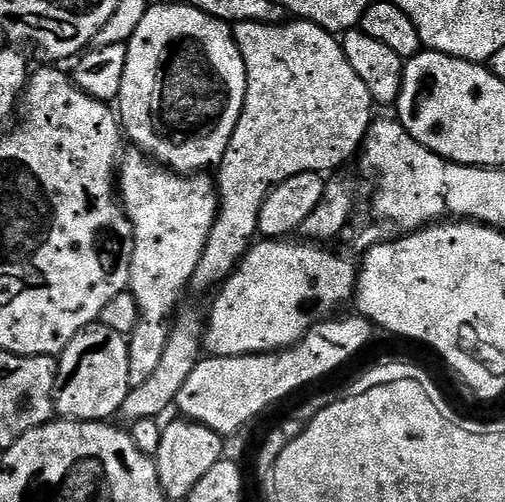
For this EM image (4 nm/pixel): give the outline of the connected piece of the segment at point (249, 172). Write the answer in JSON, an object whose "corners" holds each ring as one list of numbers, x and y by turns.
{"corners":[[289,19,280,25,244,21,233,25,232,30,235,43,239,47,239,55,243,55,247,91,239,123,215,173,215,184,219,190,217,218,207,235,203,255,195,267,191,289,197,293,205,293,209,288,212,290,220,286,233,273,241,258,249,252,250,245,254,244,258,236,257,220,265,196,276,185,295,175,325,175,330,171,340,170,337,168,352,153,354,156,358,152,369,126,375,120,375,102,371,91,367,91,363,79,355,75,351,63,347,63,347,55,343,55,340,40,323,27,310,21]]}

